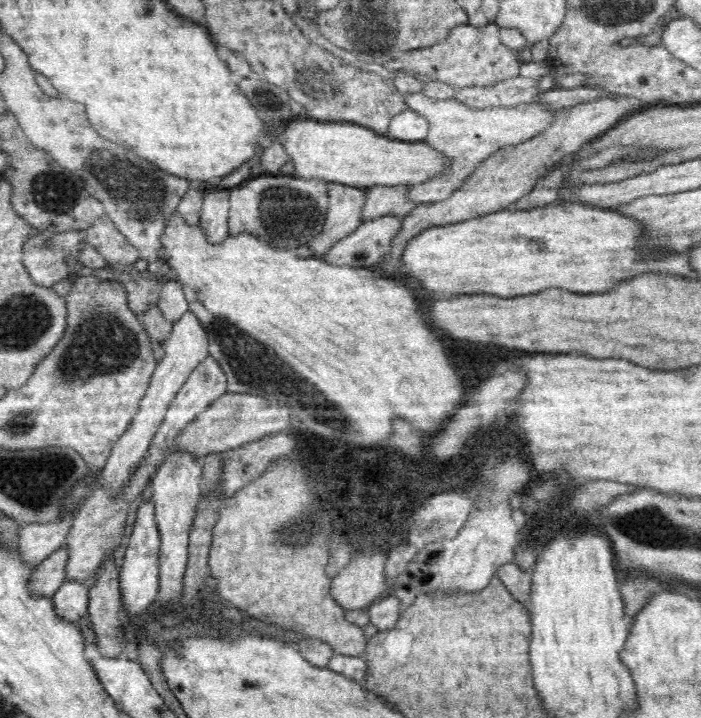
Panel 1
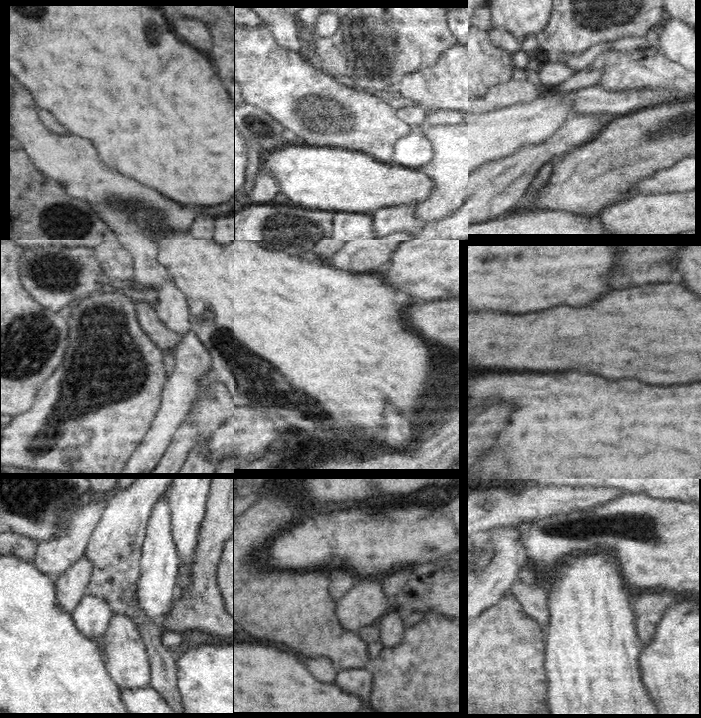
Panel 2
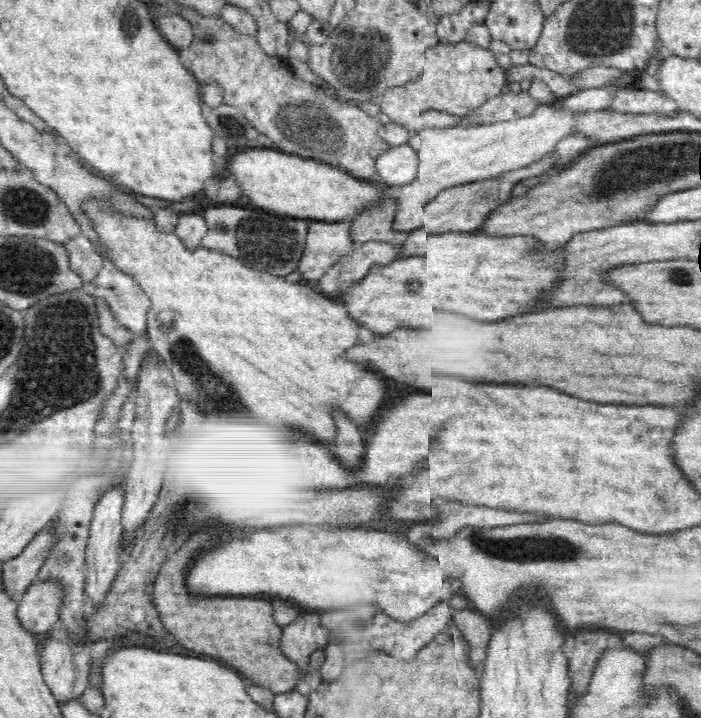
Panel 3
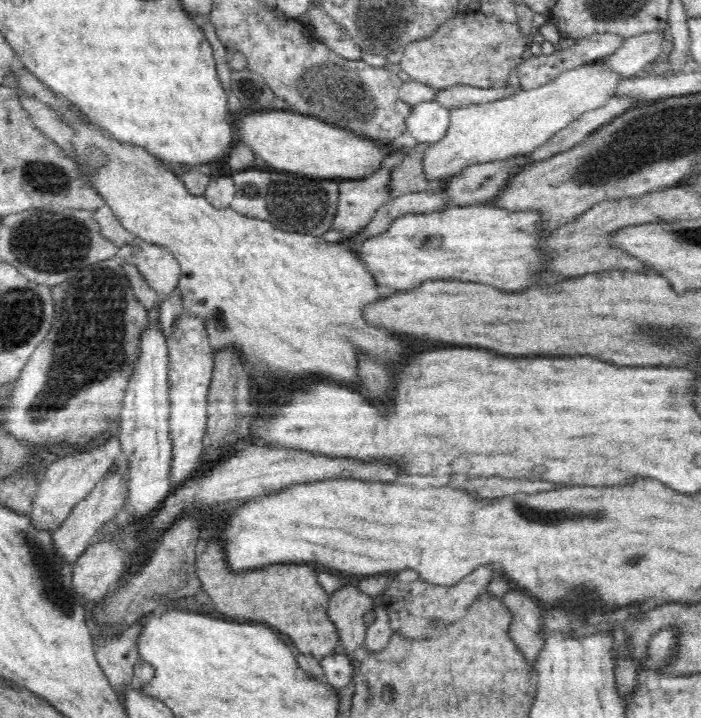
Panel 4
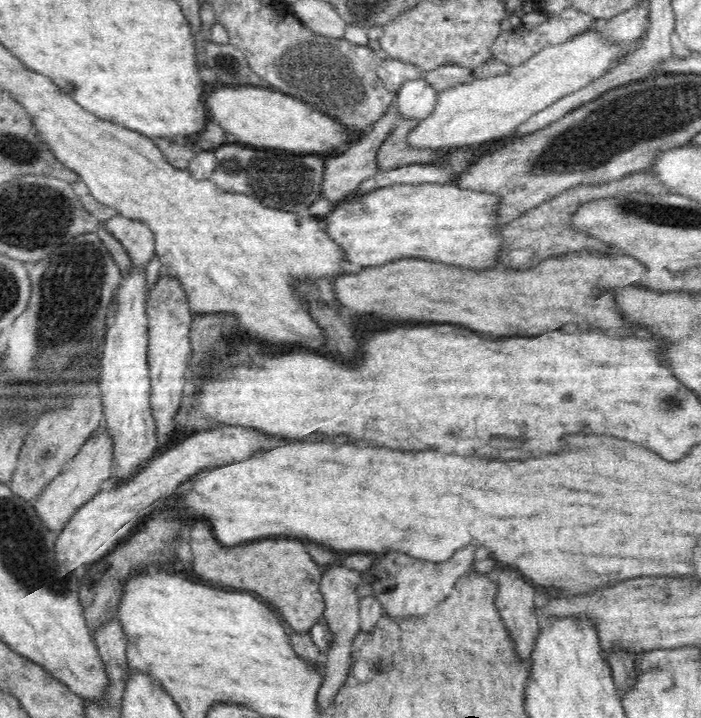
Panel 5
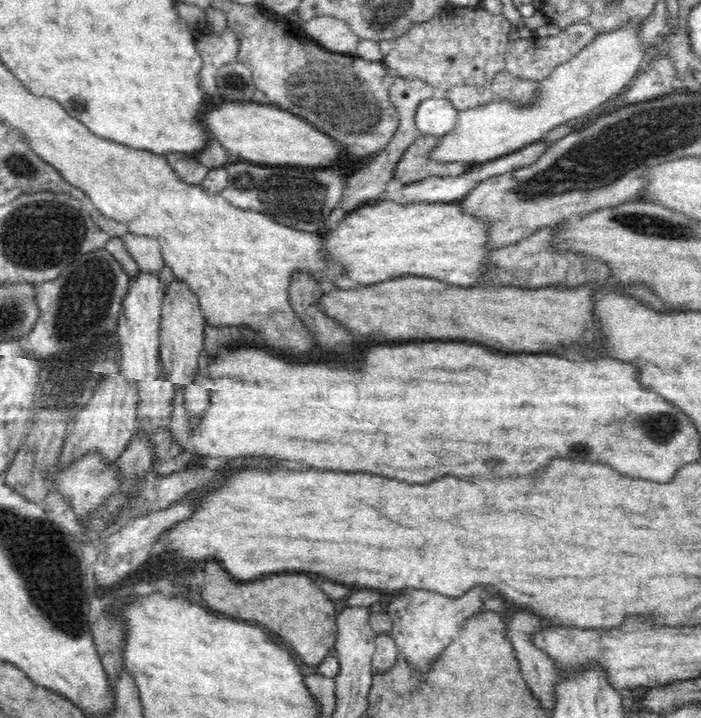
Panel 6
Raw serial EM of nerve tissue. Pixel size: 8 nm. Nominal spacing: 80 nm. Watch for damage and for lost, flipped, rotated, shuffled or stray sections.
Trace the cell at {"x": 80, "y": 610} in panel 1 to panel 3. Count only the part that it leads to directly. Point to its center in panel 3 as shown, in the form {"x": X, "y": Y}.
{"x": 39, "y": 609}

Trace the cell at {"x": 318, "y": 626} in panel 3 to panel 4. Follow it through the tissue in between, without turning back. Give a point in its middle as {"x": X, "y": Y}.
{"x": 347, "y": 607}

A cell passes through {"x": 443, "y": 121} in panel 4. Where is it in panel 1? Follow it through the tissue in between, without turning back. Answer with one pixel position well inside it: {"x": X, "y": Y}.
{"x": 408, "y": 126}

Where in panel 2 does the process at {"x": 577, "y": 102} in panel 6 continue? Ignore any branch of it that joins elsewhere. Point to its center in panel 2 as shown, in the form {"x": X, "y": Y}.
{"x": 464, "y": 157}

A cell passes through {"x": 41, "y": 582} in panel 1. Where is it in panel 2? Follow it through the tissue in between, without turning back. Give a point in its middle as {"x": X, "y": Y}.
{"x": 70, "y": 589}

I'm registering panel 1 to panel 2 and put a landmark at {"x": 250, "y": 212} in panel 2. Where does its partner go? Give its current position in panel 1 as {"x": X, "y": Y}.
{"x": 249, "y": 181}

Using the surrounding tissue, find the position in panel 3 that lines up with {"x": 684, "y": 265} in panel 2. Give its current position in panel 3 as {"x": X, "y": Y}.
{"x": 650, "y": 287}

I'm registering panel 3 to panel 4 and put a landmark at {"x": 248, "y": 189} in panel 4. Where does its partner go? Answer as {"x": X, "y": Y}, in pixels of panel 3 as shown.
{"x": 221, "y": 223}

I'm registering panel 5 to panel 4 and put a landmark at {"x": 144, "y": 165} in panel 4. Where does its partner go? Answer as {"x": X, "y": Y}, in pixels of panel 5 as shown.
{"x": 124, "y": 142}

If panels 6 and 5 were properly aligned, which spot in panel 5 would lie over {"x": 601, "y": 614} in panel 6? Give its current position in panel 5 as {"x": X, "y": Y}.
{"x": 585, "y": 584}

